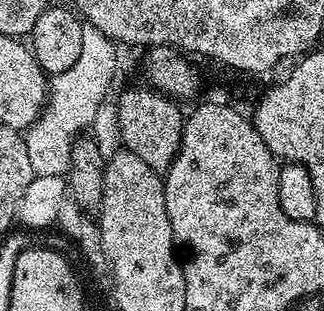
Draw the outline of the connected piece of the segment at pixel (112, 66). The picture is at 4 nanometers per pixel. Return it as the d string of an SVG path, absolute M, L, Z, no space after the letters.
M83 22L83 27L83 49L80 50L75 66L55 74L49 80L43 113L24 133L29 162L36 173L64 173L70 168L72 147L77 137L87 132L87 128L95 121L118 69L117 44L92 24Z

